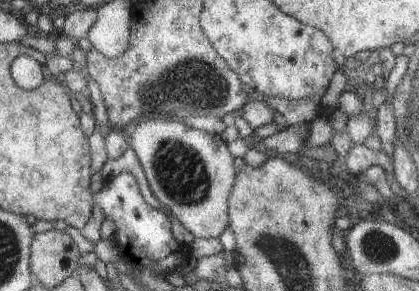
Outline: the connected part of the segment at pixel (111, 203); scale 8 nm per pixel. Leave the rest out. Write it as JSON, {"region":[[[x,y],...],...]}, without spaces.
{"region":[[[123,171],[117,176],[110,178],[109,181],[104,179],[103,190],[94,194],[93,198],[94,204],[101,207],[104,218],[107,216],[107,218],[110,218],[115,223],[116,230],[113,238],[118,244],[119,255],[123,257],[124,262],[130,267],[139,268],[140,266],[146,266],[147,268],[154,270],[156,273],[173,272],[181,261],[193,257],[191,256],[190,245],[187,243],[179,244],[173,237],[168,213],[162,208],[156,209],[145,203],[145,200],[139,191],[137,180],[131,173]]]}

